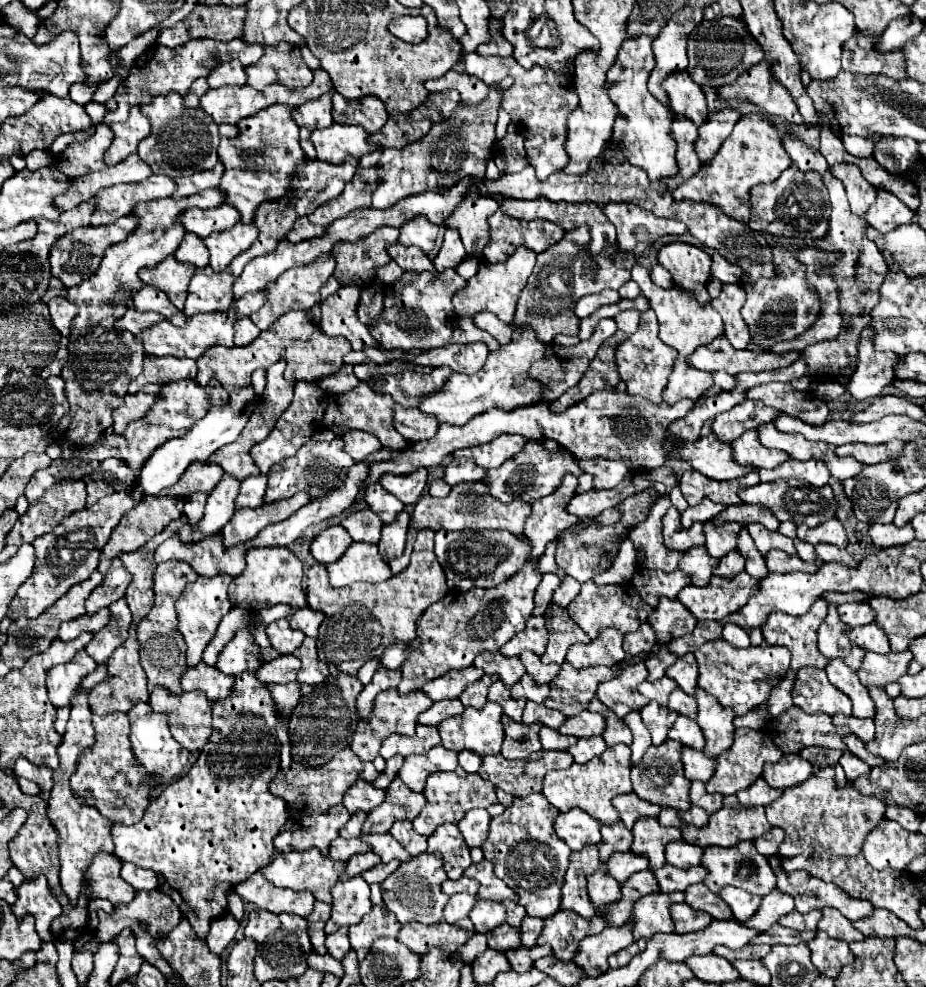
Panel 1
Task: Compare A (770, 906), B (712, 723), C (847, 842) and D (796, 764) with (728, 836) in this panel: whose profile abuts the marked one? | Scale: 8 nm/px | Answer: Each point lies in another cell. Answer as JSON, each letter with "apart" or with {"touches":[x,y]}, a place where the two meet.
{"A":"apart","B":"apart","C":{"touches":[766,818]},"D":"apart"}

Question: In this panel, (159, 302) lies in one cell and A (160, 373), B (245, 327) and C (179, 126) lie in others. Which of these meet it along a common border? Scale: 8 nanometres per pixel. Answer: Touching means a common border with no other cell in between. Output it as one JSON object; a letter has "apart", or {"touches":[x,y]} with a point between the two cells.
{"A":"apart","B":"apart","C":"apart"}

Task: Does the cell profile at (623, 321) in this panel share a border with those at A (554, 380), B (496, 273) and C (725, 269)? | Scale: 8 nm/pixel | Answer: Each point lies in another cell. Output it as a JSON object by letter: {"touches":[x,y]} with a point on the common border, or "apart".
{"A":{"touches":[616,327]},"B":"apart","C":"apart"}

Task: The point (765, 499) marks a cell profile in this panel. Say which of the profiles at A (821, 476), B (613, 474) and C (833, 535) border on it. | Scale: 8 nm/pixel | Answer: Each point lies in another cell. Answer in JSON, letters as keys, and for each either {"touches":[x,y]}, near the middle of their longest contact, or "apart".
{"A":{"touches":[795,478]},"B":"apart","C":{"touches":[817,525]}}

